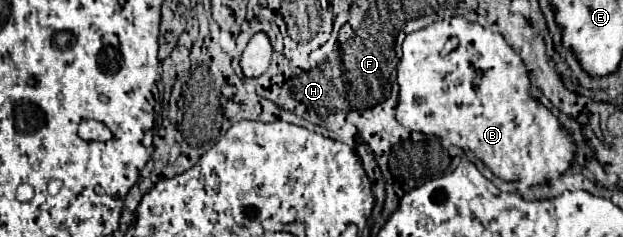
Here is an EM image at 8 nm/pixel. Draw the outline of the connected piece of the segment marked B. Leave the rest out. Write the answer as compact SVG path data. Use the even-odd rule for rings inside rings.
M449 17L407 35L397 65L397 83L401 87L397 121L401 125L473 151L503 181L517 179L523 185L537 185L571 167L575 155L571 135L529 95L527 69L513 47L479 23ZM449 39L457 39L457 47L445 53Z

